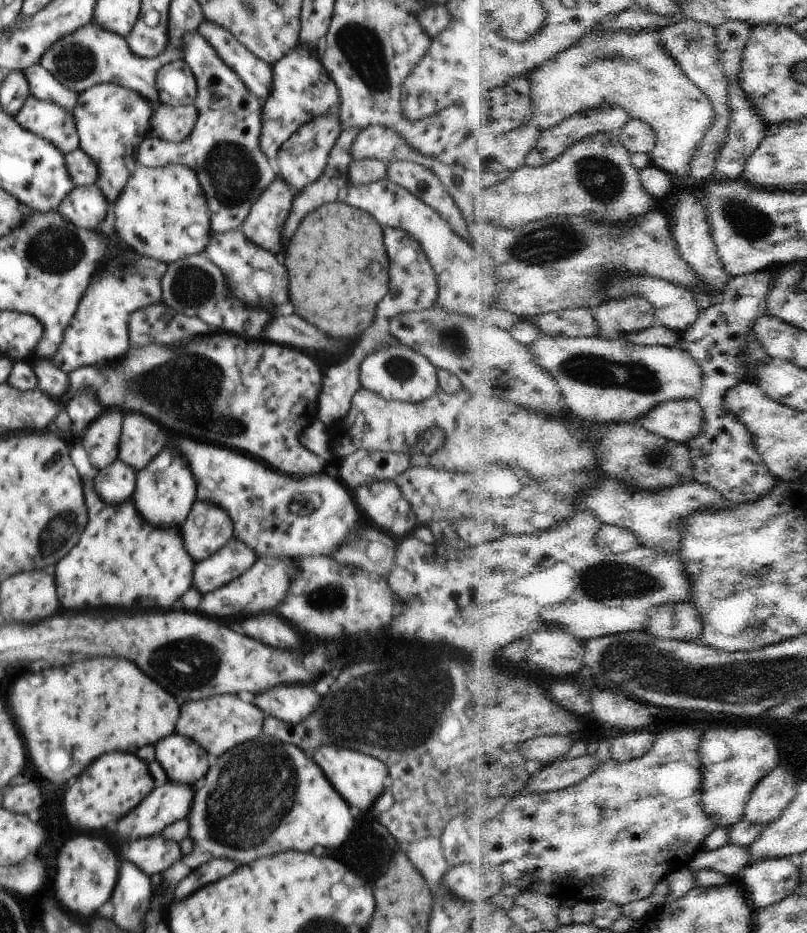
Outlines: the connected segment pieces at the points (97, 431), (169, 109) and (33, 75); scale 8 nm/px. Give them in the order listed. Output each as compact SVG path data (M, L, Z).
M105 410L96 420L93 420L84 434L84 448L90 452L88 458L92 466L105 469L119 455L119 442L122 436L122 421L124 413L120 410Z
M163 104L153 112L146 137L156 136L166 141L182 142L192 132L197 118L194 104L177 107Z
M39 64L22 69L28 82L28 92L32 98L58 104L66 112L72 113L79 94L62 86L49 70L44 70Z

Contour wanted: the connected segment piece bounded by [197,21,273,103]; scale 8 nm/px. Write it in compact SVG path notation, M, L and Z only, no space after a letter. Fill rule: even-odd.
M202 21L197 31L212 45L222 62L230 66L238 74L238 78L242 78L246 90L250 90L250 94L258 96L264 103L273 81L270 64L242 46L229 30L218 24Z

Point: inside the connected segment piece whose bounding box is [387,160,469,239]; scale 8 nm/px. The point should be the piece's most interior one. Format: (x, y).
(421, 182)

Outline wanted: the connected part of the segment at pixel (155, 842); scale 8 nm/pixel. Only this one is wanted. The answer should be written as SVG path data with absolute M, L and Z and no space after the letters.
M156 835L122 843L122 859L134 862L146 876L161 873L183 857L178 842Z

